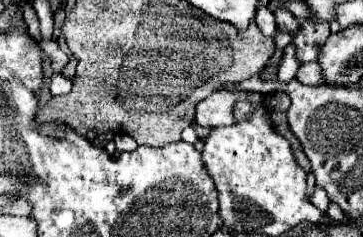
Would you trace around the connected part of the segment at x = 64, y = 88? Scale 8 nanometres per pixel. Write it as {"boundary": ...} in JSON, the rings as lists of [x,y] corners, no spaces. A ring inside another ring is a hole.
{"boundary":[[[53,75],[49,91],[51,91],[51,95],[65,95],[71,91],[71,81],[63,75]]]}

